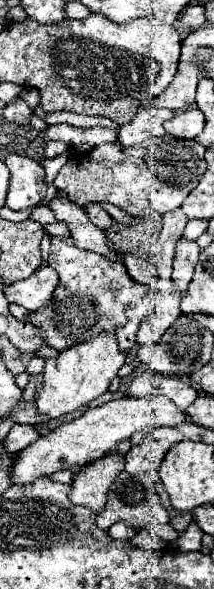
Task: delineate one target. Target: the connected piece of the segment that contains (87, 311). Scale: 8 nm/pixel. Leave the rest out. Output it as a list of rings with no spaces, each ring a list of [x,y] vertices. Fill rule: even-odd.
[[[54,236],[50,240],[48,264],[58,272],[60,282],[48,306],[28,314],[28,322],[42,332],[44,344],[62,352],[70,346],[92,340],[94,334],[100,332],[114,332],[118,340],[118,328],[124,328],[124,340],[118,340],[118,344],[122,352],[128,352],[136,342],[140,324],[154,312],[154,300],[148,288],[130,280],[122,262],[90,250],[80,250],[74,246],[70,236]]]

